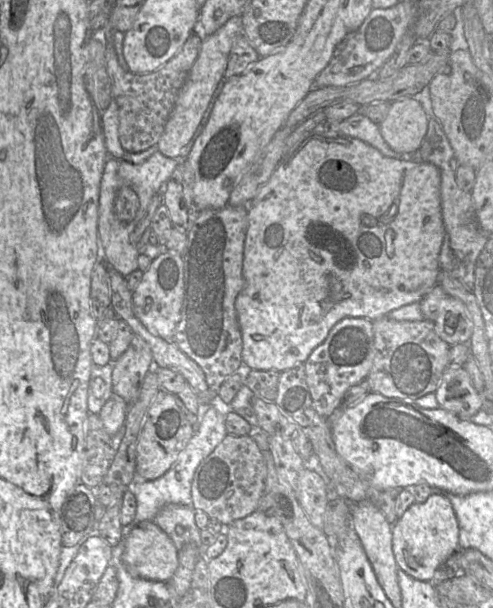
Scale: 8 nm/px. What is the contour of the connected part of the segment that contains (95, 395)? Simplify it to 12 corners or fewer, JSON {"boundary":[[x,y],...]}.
{"boundary":[[113,362],[93,365],[88,411],[99,414],[113,395]]}

